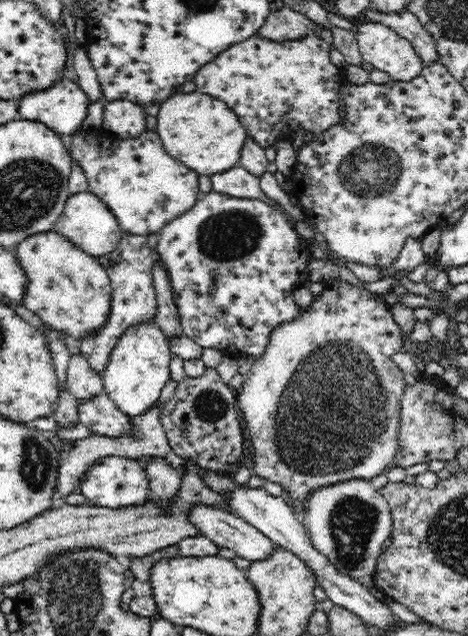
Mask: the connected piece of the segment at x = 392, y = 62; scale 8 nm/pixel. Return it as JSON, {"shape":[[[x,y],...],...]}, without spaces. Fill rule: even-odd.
{"shape":[[[372,22],[362,24],[356,28],[356,40],[363,61],[374,66],[374,69],[385,72],[393,81],[410,82],[417,78],[424,68],[424,63],[412,43],[384,24]]]}

